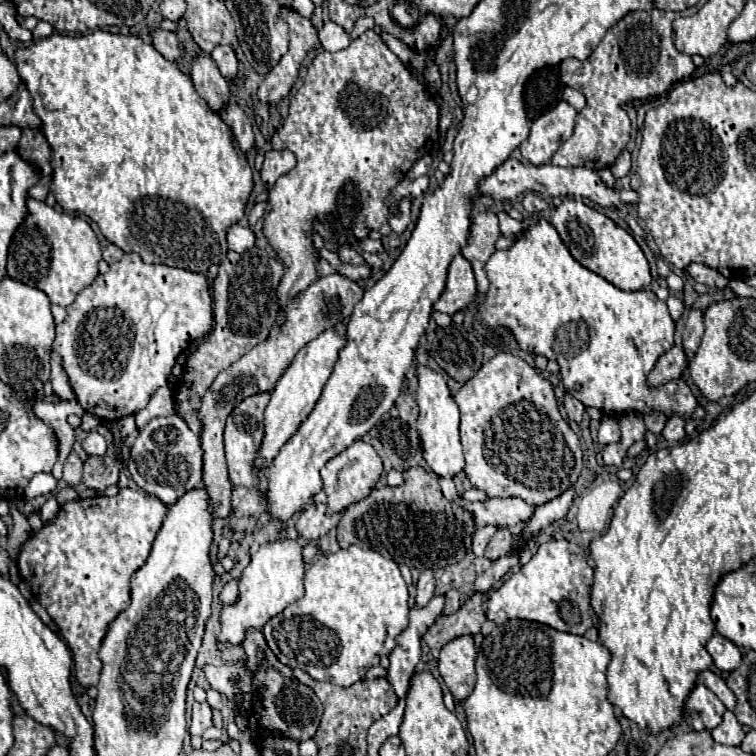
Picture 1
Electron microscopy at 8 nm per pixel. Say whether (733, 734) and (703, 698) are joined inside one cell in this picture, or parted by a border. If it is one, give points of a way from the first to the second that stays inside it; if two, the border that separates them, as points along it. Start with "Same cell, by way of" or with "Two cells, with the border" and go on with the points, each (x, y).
Two cells, with the border (710, 731), (713, 730), (713, 728), (719, 726), (719, 724), (721, 724), (721, 722), (723, 721), (723, 714), (727, 710)

